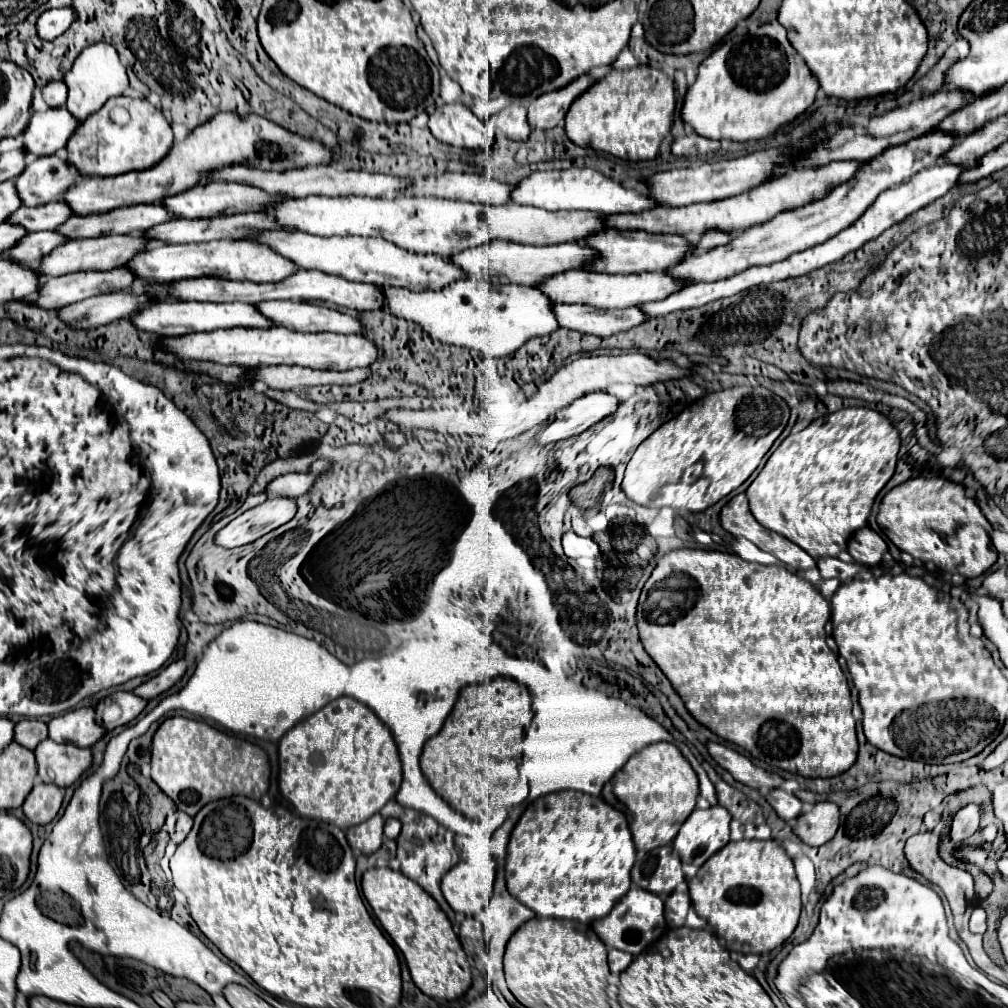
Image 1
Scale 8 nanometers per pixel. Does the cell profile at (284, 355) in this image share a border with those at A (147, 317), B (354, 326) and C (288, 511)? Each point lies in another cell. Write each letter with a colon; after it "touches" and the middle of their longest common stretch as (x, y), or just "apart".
A: touches (218, 328)
B: touches (319, 331)
C: apart

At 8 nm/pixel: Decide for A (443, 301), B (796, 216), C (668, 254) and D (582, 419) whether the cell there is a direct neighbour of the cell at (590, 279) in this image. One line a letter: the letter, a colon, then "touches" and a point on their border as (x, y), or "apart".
A: touches (545, 293)
B: touches (674, 277)
C: touches (621, 273)
D: apart

